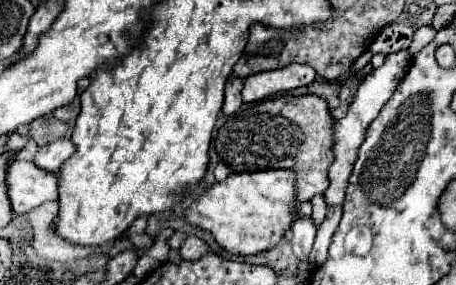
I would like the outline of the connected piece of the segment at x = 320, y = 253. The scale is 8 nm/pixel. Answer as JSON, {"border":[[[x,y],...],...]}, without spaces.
{"border":[[[407,51],[389,53],[385,57],[385,63],[379,69],[373,69],[359,83],[359,89],[355,93],[353,103],[347,109],[347,115],[335,123],[335,133],[333,133],[333,137],[335,137],[335,145],[333,145],[335,161],[331,163],[331,169],[329,169],[329,187],[323,193],[325,203],[327,203],[327,215],[325,215],[323,223],[319,225],[319,231],[317,231],[317,237],[315,237],[315,245],[313,245],[313,251],[311,251],[311,257],[309,257],[309,263],[313,267],[319,267],[327,259],[327,249],[329,249],[329,243],[331,243],[331,235],[335,233],[335,229],[337,229],[337,225],[341,221],[341,215],[343,215],[343,197],[345,197],[345,189],[349,185],[349,177],[351,177],[351,171],[353,171],[353,163],[357,161],[357,149],[365,141],[367,127],[379,115],[381,107],[391,99],[397,83],[405,77],[407,69],[409,69],[409,53]]]}

